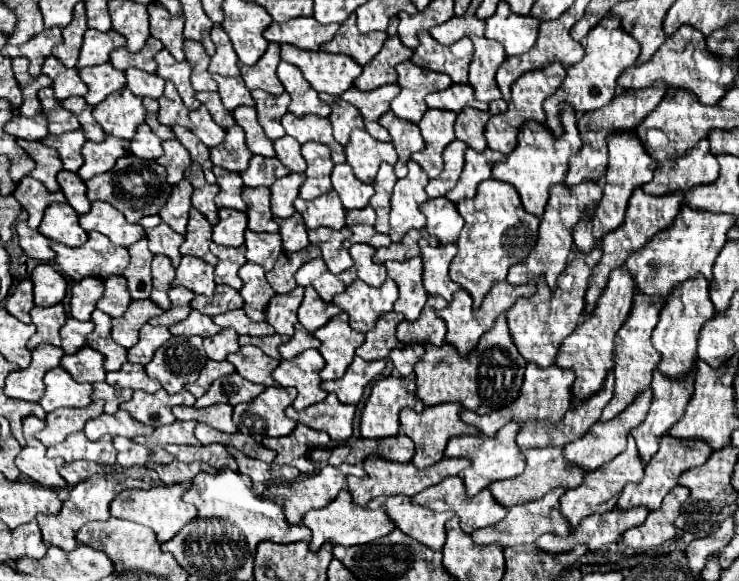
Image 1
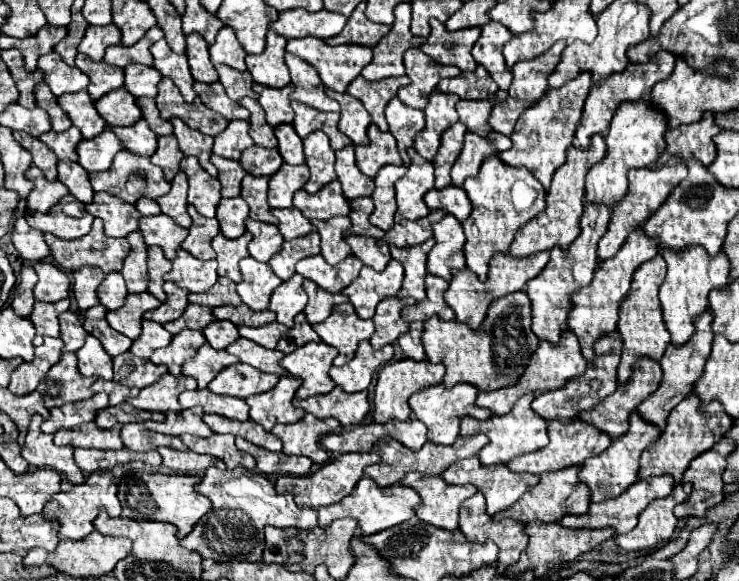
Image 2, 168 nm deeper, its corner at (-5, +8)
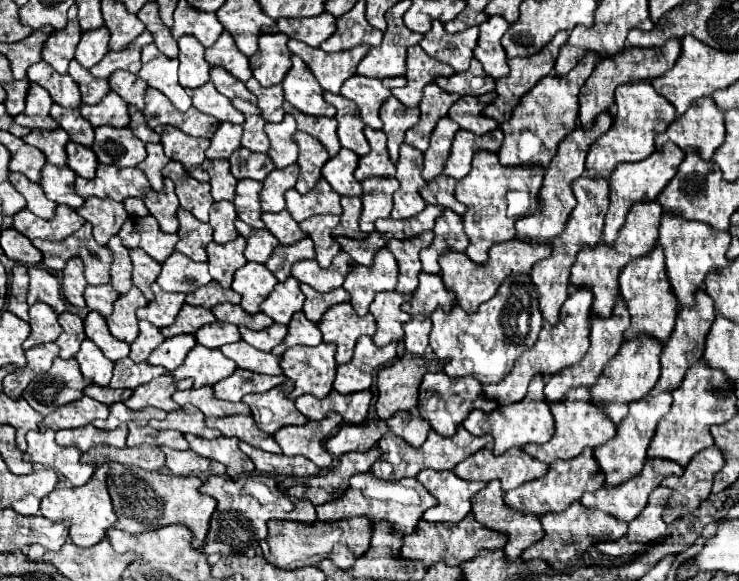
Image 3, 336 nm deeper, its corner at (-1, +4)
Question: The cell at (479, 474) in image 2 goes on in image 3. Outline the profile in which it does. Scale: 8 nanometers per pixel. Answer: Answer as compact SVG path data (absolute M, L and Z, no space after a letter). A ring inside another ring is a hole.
M485 447L455 465L453 473L465 481L489 483L493 479L499 479L501 489L507 493L509 489L517 489L517 485L543 477L547 469L549 465L543 465L541 461L525 455L523 449L509 449L503 455L495 457Z

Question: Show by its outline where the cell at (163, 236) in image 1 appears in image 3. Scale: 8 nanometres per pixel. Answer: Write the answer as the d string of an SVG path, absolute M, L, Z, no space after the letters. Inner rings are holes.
M151 215L127 219L119 231L119 237L123 239L123 245L127 249L141 247L159 263L163 263L177 245L177 235L161 233L157 221Z

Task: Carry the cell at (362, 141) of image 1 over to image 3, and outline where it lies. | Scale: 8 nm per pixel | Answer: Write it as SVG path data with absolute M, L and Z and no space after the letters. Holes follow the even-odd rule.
M365 129L365 137L371 145L371 151L359 159L359 165L355 169L355 179L363 181L367 177L393 177L395 175L395 165L389 159L387 153L387 137L383 131L375 129Z

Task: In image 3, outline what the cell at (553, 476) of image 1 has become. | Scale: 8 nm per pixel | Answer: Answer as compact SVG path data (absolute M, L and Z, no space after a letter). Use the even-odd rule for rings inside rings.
M571 389L565 399L561 403L553 403L551 405L551 413L555 419L555 435L551 437L551 441L543 443L543 445L525 445L523 451L527 455L531 455L533 459L539 459L547 465L551 465L553 461L559 459L573 459L577 455L581 455L581 451L585 447L597 447L603 445L605 441L609 441L609 437L613 437L615 433L615 425L605 417L605 413L601 413L599 407L595 407L591 403L591 393L589 389Z

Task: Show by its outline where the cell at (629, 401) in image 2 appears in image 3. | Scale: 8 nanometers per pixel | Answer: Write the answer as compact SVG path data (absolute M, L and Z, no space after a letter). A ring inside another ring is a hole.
M639 337L635 341L623 341L619 353L609 361L609 365L605 367L605 373L599 377L597 385L593 385L593 391L597 389L597 393L593 393L593 403L601 405L601 409L607 413L607 417L619 425L621 419L625 419L627 407L631 401L645 397L657 383L659 379L659 355L661 355L661 347L655 339L651 337Z

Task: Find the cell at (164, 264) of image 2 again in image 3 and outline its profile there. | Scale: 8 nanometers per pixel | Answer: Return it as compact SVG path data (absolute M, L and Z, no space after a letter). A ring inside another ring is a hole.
M131 249L131 261L133 261L133 285L147 297L147 301L153 301L153 291L149 289L155 277L161 273L161 265L151 259L143 249Z

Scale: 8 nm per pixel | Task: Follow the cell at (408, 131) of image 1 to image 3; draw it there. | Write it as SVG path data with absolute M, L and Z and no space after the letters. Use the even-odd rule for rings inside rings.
M389 97L381 107L381 121L383 121L383 133L387 135L389 145L389 157L393 163L399 159L399 147L405 139L405 131L417 125L419 121L419 109L405 107L399 99Z

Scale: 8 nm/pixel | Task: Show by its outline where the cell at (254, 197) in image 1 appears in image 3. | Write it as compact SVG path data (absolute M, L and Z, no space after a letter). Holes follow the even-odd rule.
M249 179L239 181L237 195L233 199L239 219L255 229L265 229L265 223L261 221L261 207L259 207L261 189L263 189L263 185L257 181L249 181Z

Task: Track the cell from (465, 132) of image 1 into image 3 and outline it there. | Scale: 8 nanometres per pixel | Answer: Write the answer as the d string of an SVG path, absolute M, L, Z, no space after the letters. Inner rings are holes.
M485 93L481 97L461 97L451 109L449 117L465 131L471 131L475 135L489 133L497 127L497 123L483 115L485 107L495 99L495 93Z

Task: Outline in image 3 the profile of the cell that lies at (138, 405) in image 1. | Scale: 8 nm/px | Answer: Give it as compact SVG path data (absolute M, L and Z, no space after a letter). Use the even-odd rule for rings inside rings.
M167 373L161 375L133 391L133 395L125 401L129 409L143 409L143 407L159 407L167 413L177 411L179 405L171 399L171 395L177 391L177 381Z

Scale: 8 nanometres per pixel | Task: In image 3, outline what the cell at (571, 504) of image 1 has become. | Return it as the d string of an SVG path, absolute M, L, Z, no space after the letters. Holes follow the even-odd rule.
M663 393L663 395L657 395L657 397L647 395L647 397L633 401L629 405L629 413L621 421L621 425L617 427L615 437L609 443L595 449L595 459L597 459L599 471L605 475L603 489L615 489L617 485L621 485L621 483L637 477L637 473L641 473L641 469L645 465L645 451L649 447L649 441L651 441L651 437L657 429L657 423L669 411L671 401L673 401L673 397L669 393Z

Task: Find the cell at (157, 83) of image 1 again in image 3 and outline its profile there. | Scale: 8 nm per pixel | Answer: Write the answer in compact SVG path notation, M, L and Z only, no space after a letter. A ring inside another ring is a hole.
M117 71L109 77L109 87L111 91L115 91L127 105L135 105L139 109L145 107L145 81L141 81L141 77L133 75L133 73L125 73L125 71Z

